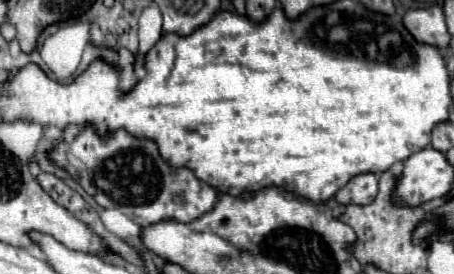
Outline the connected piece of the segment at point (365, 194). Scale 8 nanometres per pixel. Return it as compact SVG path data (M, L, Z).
M364 173L364 175L356 175L354 179L350 179L350 183L336 193L336 201L342 205L350 205L350 203L366 205L374 199L376 191L378 191L376 175Z

